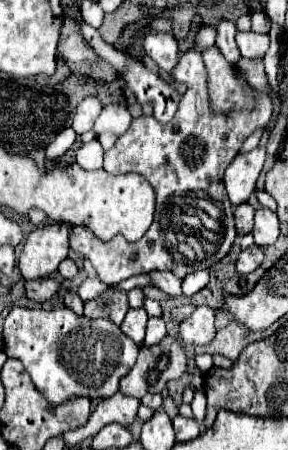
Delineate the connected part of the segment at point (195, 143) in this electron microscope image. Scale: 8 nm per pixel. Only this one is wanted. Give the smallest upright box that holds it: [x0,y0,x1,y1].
[70,26,272,284]

